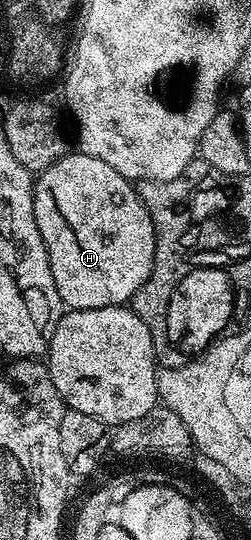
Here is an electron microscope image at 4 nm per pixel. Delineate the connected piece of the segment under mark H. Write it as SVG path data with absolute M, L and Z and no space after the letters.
M74 150L37 173L34 217L46 247L52 278L67 309L117 308L133 301L154 268L154 227L150 208L138 196L137 187L125 180L108 162Z

